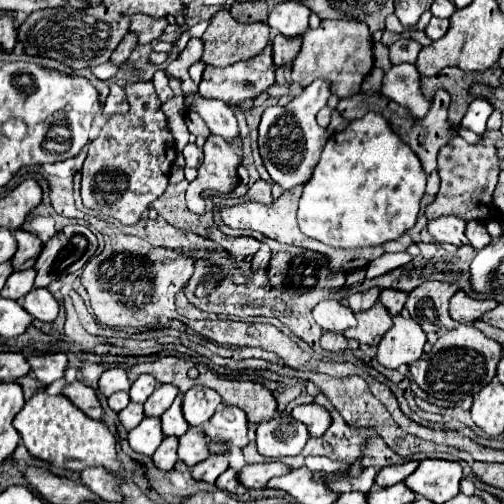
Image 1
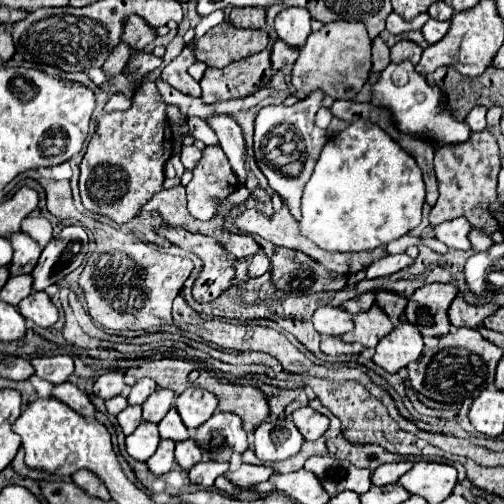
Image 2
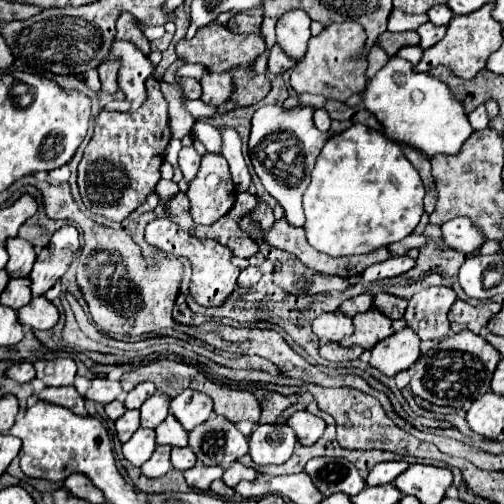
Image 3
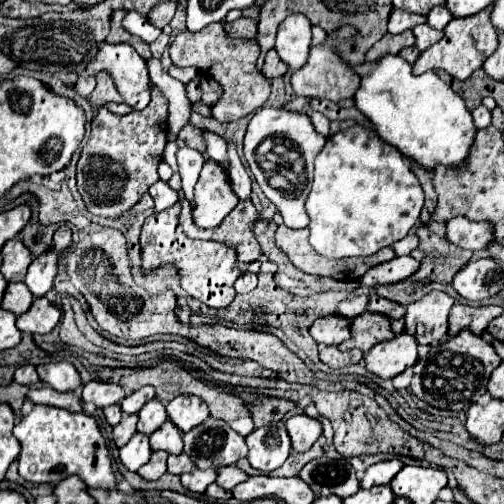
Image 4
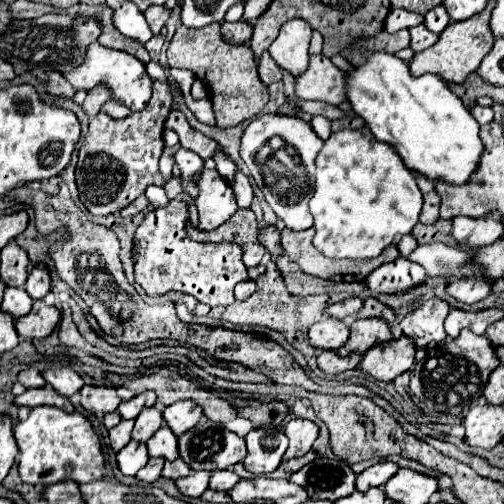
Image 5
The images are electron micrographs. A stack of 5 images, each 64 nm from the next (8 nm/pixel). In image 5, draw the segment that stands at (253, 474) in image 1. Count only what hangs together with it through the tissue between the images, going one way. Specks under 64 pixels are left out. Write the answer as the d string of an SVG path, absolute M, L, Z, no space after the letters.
M224 470L224 472L212 472L210 474L210 486L216 492L228 492L230 488L234 488L234 484L238 482L238 474L234 474L232 470Z

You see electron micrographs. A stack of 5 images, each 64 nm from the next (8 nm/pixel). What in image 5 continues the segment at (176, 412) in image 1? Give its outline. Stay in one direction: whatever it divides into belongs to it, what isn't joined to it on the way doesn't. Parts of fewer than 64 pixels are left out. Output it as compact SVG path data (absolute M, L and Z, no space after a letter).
M160 428L148 442L148 456L150 458L164 458L164 460L176 460L176 436L172 436L172 432L168 432L168 428Z

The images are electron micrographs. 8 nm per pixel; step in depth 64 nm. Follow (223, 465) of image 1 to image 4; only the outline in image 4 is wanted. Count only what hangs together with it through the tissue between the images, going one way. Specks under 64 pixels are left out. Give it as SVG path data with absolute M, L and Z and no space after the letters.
M208 468L208 470L194 470L194 472L188 472L184 476L180 476L180 482L186 490L190 492L196 492L196 494L204 494L206 488L216 480L216 470L214 468Z

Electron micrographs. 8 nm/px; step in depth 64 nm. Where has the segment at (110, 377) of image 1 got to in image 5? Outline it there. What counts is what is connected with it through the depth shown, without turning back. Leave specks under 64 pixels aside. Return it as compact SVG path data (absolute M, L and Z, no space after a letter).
M84 386L80 390L80 406L94 416L104 416L108 412L114 412L118 404L120 404L120 398L116 396L114 388Z

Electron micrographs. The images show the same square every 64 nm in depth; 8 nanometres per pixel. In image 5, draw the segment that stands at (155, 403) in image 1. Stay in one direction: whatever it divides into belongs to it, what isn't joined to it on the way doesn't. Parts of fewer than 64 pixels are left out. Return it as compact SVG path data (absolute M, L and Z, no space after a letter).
M152 406L152 408L146 408L146 410L140 412L140 416L136 418L136 424L134 424L134 430L132 430L132 440L136 440L136 442L146 442L160 426L162 426L160 410L156 410L154 406Z

